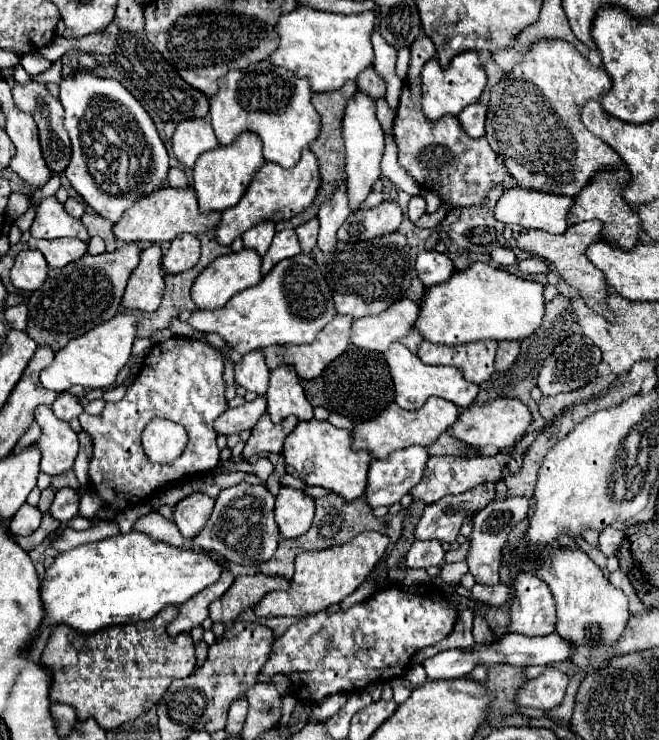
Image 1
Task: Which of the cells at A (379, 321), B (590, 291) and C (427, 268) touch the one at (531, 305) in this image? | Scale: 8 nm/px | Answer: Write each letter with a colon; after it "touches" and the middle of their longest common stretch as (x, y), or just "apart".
A: touches (418, 315)
B: apart
C: touches (441, 281)

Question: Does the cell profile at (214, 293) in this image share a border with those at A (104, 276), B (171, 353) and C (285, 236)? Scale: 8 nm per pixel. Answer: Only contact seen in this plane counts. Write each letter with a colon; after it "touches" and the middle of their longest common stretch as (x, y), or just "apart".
A: apart
B: apart
C: touches (260, 266)

